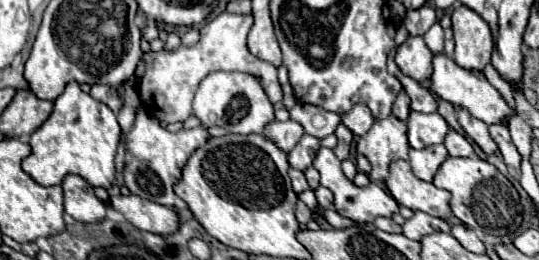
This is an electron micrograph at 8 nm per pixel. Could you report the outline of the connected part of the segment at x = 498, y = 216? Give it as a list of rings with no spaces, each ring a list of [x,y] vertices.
[[[447,158],[435,178],[433,184],[451,192],[451,212],[459,218],[465,226],[481,230],[485,234],[507,236],[519,230],[519,194],[513,184],[489,162],[481,158]]]

